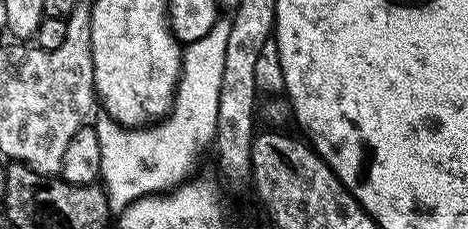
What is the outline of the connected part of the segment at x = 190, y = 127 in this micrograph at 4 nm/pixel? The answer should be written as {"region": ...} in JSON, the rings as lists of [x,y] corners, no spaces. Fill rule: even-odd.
{"region":[[[220,16],[207,36],[189,42],[183,49],[181,79],[178,82],[173,108],[169,114],[149,128],[122,127],[104,112],[99,113],[93,127],[100,140],[101,183],[109,200],[111,213],[122,213],[138,199],[150,194],[166,193],[195,175],[195,168],[204,152],[212,145],[215,138],[215,122],[219,116],[220,83],[224,76],[225,47],[229,33],[232,32],[231,17]]]}

